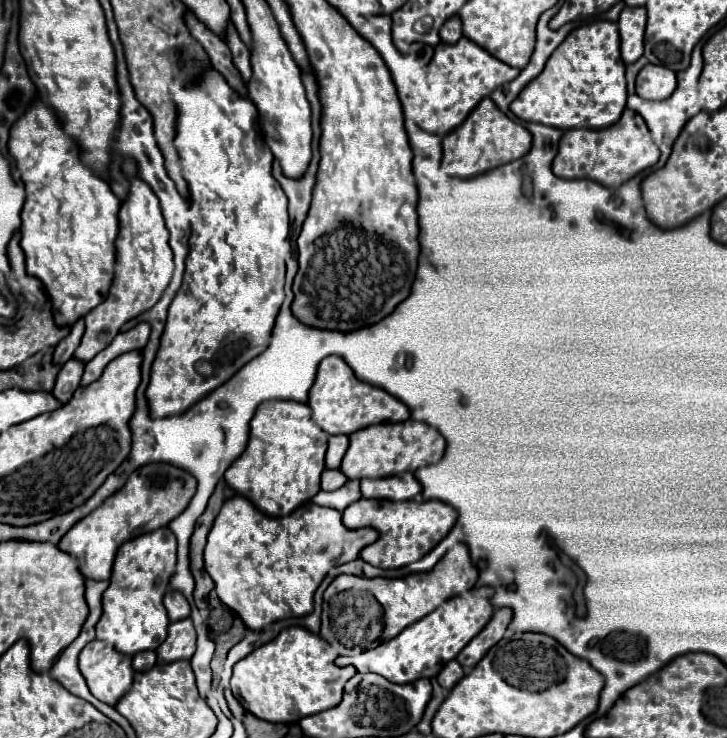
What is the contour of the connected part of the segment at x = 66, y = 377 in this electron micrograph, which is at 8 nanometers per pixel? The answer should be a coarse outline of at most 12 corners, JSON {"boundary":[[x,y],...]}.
{"boundary":[[76,358],[62,366],[52,394],[60,402],[80,386],[84,362]]}

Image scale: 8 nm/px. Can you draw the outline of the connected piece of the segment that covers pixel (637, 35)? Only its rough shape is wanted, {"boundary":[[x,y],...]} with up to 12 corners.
{"boundary":[[624,8],[618,20],[626,64],[644,54],[646,8]]}

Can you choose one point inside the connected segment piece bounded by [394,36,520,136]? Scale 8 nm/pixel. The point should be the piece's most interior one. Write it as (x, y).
(459, 77)

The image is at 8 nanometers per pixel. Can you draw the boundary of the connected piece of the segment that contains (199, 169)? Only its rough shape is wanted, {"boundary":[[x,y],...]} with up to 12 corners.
{"boundary":[[218,70],[172,94],[184,280],[146,390],[182,414],[268,348],[288,198]]}

